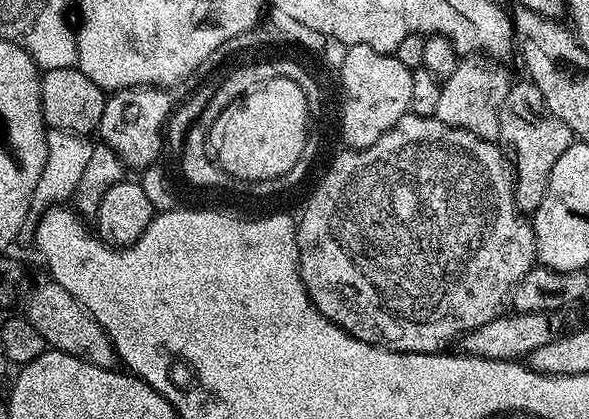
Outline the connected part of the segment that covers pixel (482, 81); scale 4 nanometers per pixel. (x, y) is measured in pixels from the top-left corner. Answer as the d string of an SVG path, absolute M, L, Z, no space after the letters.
M489 57L463 58L456 73L442 80L440 102L436 104L434 118L444 121L444 125L476 133L482 139L497 140L500 136L500 109L512 86L512 78L502 67L505 66L496 65Z

